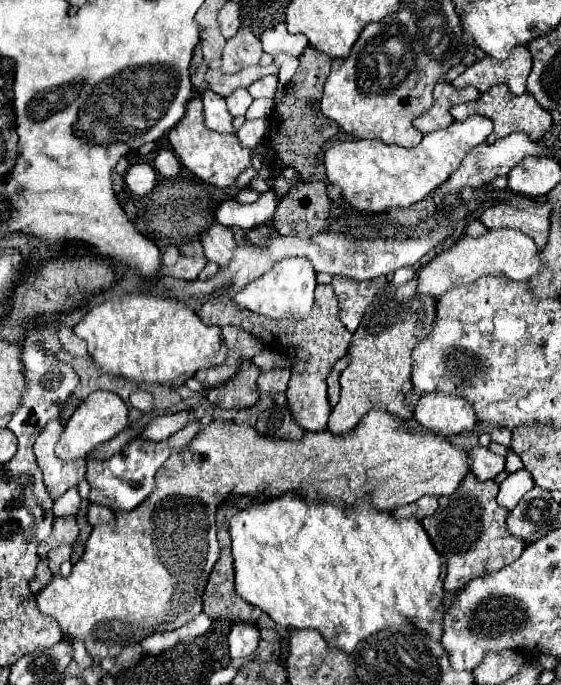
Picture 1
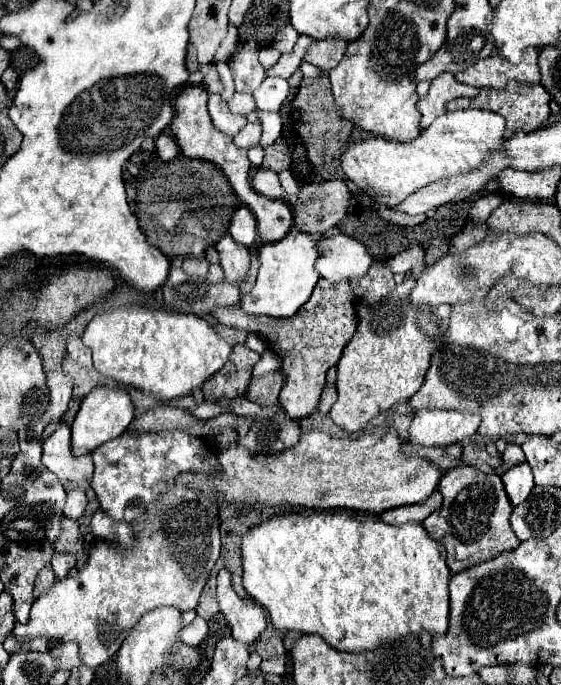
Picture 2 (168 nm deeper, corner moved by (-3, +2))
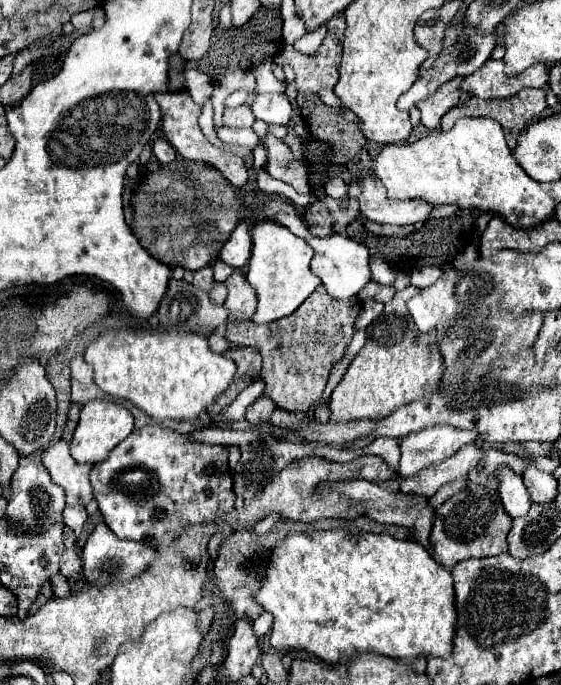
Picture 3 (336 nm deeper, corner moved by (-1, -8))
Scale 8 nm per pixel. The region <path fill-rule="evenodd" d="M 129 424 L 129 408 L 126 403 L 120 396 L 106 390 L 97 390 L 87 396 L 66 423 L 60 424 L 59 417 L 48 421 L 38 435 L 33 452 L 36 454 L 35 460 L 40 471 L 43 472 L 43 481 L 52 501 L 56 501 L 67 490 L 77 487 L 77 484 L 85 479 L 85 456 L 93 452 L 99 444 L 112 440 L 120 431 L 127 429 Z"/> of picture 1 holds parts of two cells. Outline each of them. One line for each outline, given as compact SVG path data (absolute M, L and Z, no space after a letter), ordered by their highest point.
M106 390L92 392L64 423L62 434L55 445L55 454L63 461L85 459L99 444L112 440L129 424L129 408L120 396Z
M59 417L49 420L33 447L35 460L43 472L43 481L52 501L56 501L70 488L77 487L87 472L86 459L63 461L56 456L55 445L62 434L63 425Z

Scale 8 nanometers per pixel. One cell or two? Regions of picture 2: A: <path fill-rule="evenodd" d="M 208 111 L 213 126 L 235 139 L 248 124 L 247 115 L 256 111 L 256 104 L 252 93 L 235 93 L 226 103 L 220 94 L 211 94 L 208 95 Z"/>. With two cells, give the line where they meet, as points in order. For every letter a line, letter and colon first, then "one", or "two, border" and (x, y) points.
A: two, border (226, 103), (226, 106), (231, 111), (246, 117)

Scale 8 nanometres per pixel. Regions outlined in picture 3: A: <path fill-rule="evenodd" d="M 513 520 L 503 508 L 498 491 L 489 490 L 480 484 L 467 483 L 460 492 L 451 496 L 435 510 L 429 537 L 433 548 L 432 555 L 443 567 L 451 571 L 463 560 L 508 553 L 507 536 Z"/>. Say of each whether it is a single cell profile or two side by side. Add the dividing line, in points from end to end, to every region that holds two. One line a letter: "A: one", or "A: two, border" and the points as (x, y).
A: one

